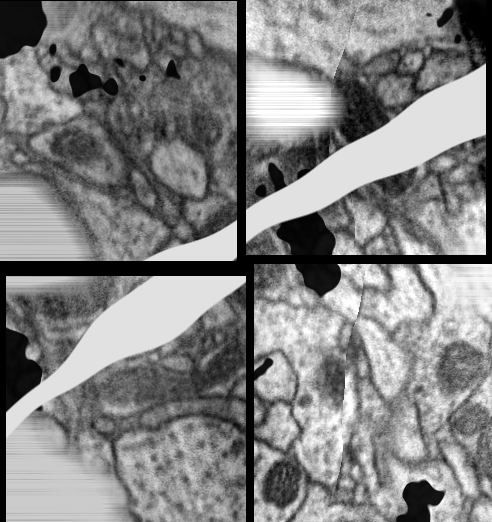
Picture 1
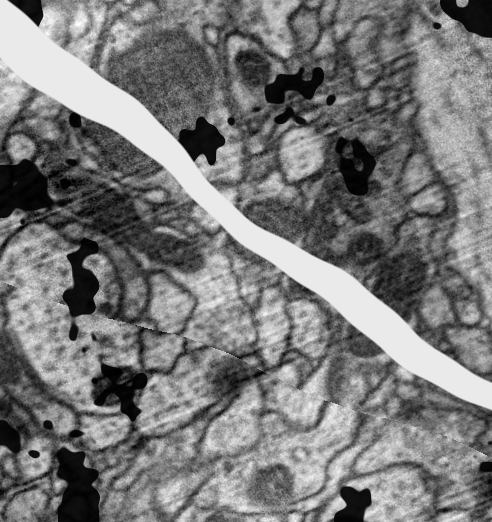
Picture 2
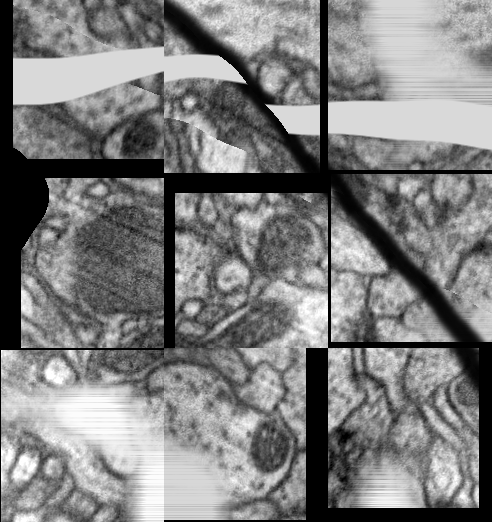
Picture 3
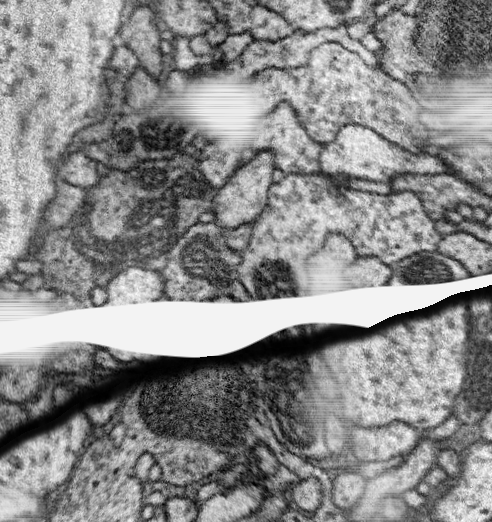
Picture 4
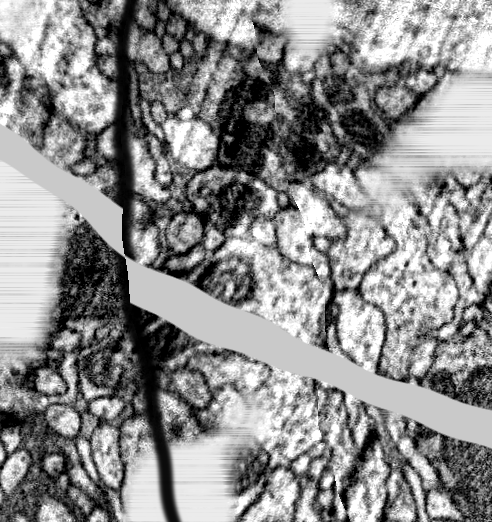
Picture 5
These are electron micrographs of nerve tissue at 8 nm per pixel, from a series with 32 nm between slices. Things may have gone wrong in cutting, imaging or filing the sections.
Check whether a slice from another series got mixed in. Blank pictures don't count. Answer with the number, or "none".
none

